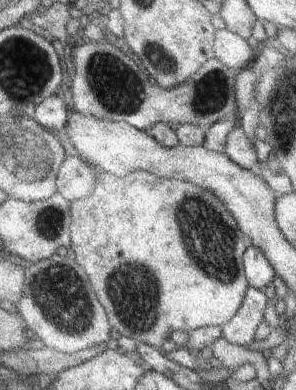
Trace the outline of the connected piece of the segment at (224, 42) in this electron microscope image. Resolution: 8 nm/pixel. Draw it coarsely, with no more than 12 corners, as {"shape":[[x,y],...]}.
{"shape":[[219,29],[216,58],[233,70],[255,63],[253,43]]}

